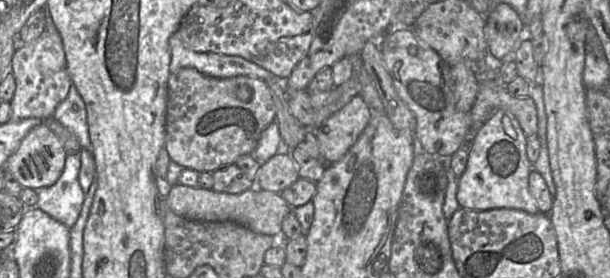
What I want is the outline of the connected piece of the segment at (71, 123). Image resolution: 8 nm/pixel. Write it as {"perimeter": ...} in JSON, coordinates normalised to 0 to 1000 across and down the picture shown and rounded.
{"perimeter":[[[120,302],[110,349],[92,385],[87,424],[123,486],[136,536],[151,543],[139,371]]]}

